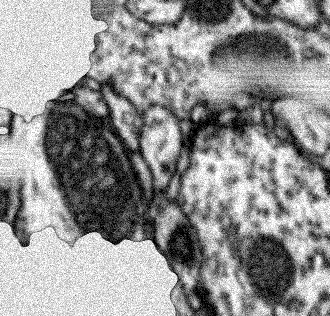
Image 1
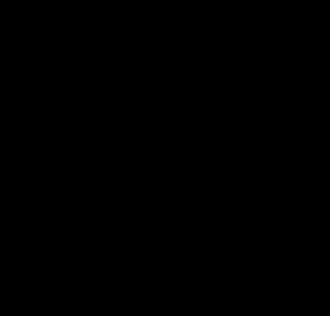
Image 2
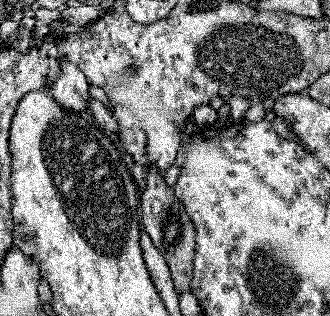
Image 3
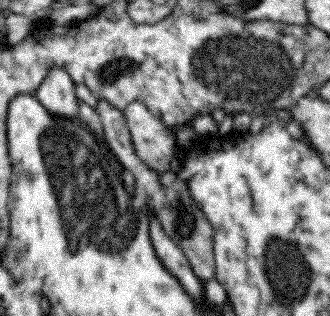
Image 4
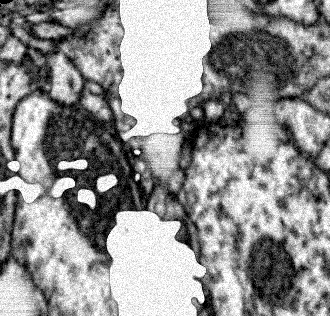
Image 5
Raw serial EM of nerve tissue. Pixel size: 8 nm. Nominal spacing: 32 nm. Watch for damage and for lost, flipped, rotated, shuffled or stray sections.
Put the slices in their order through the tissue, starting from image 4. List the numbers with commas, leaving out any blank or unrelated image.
4, 3, 5, 1

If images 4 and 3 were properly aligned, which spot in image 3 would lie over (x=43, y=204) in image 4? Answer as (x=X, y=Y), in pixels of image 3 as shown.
(x=43, y=195)

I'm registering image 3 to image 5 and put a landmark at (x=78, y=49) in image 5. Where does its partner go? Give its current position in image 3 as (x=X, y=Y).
(x=82, y=49)

